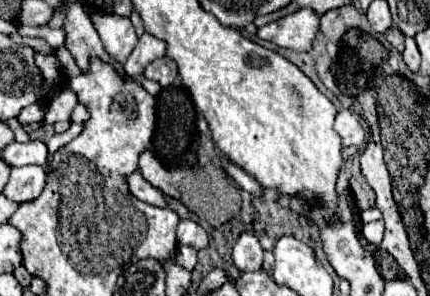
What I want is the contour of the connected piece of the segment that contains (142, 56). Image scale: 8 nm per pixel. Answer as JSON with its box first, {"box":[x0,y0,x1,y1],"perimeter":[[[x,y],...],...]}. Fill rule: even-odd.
{"box":[122,34,166,78],"perimeter":[[[142,34],[138,39],[138,44],[136,48],[132,50],[130,58],[126,60],[126,64],[122,66],[126,76],[130,78],[140,78],[144,68],[156,60],[156,58],[162,58],[166,54],[166,44],[150,34]]]}

